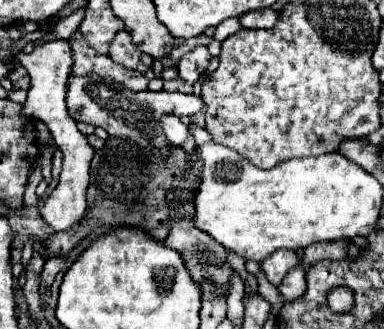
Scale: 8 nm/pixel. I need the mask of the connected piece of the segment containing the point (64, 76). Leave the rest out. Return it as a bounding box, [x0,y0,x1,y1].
[16,40,94,232]

